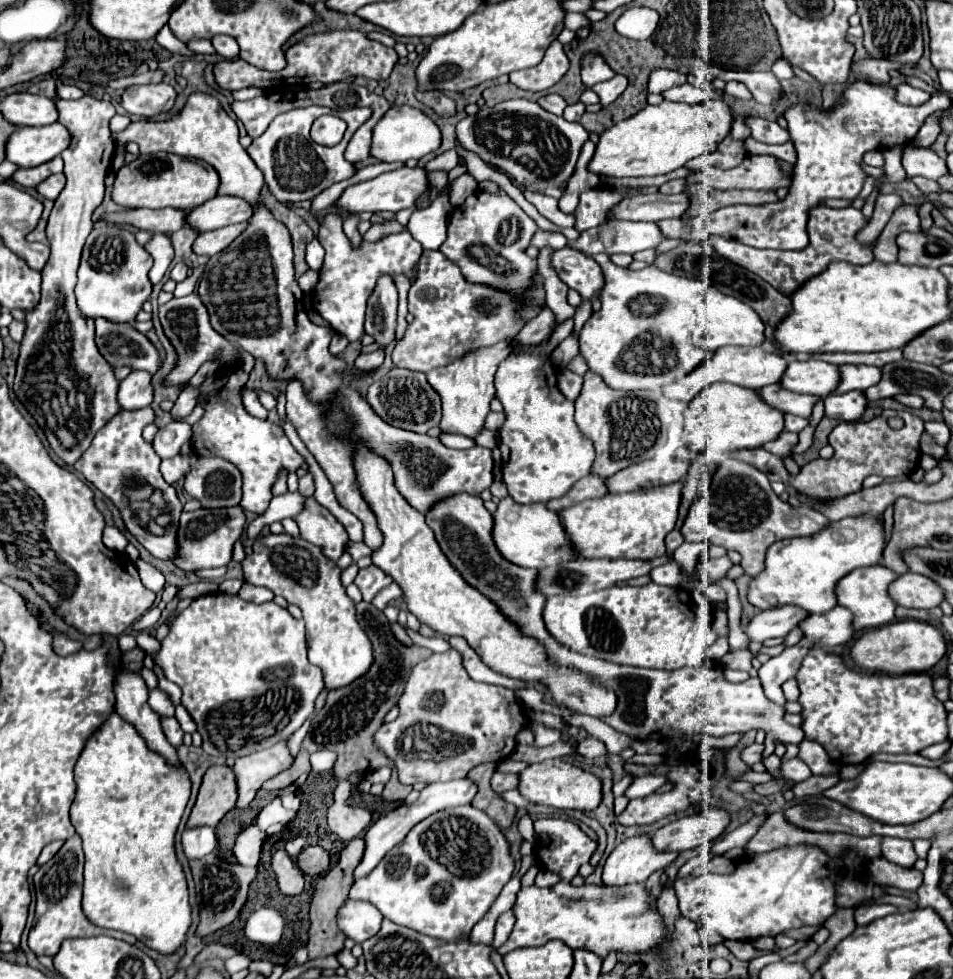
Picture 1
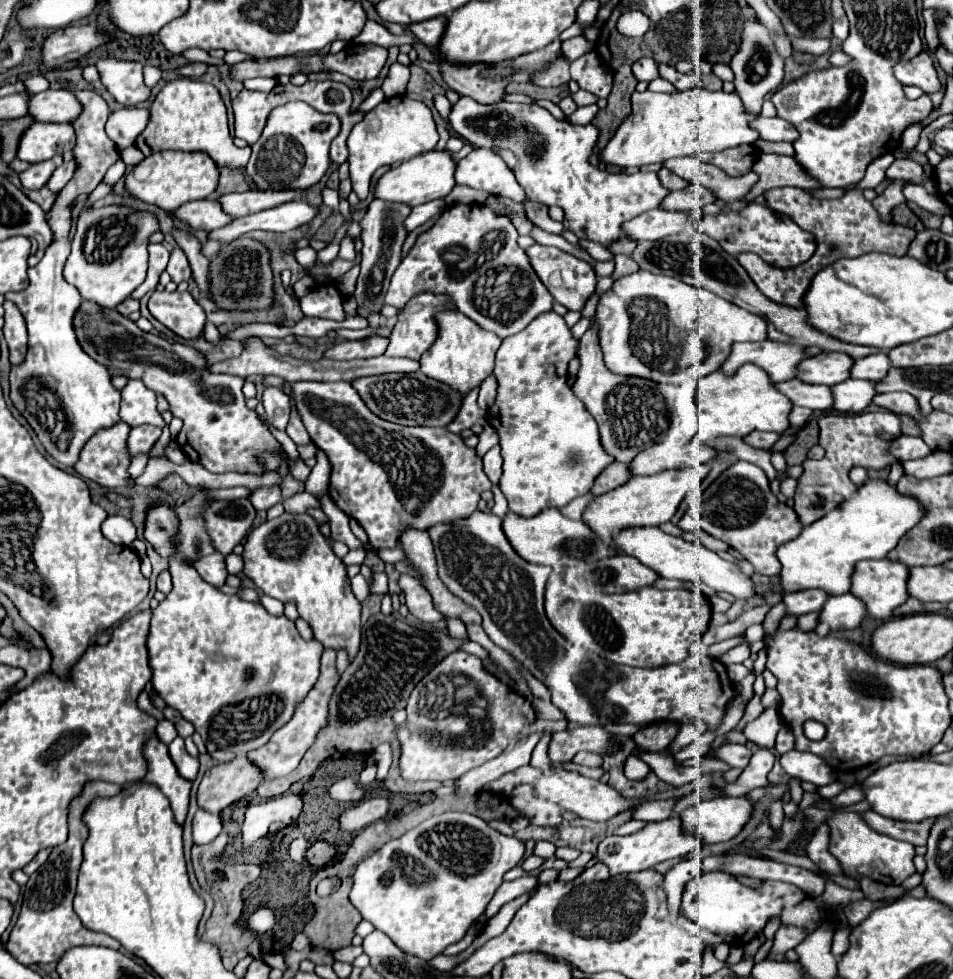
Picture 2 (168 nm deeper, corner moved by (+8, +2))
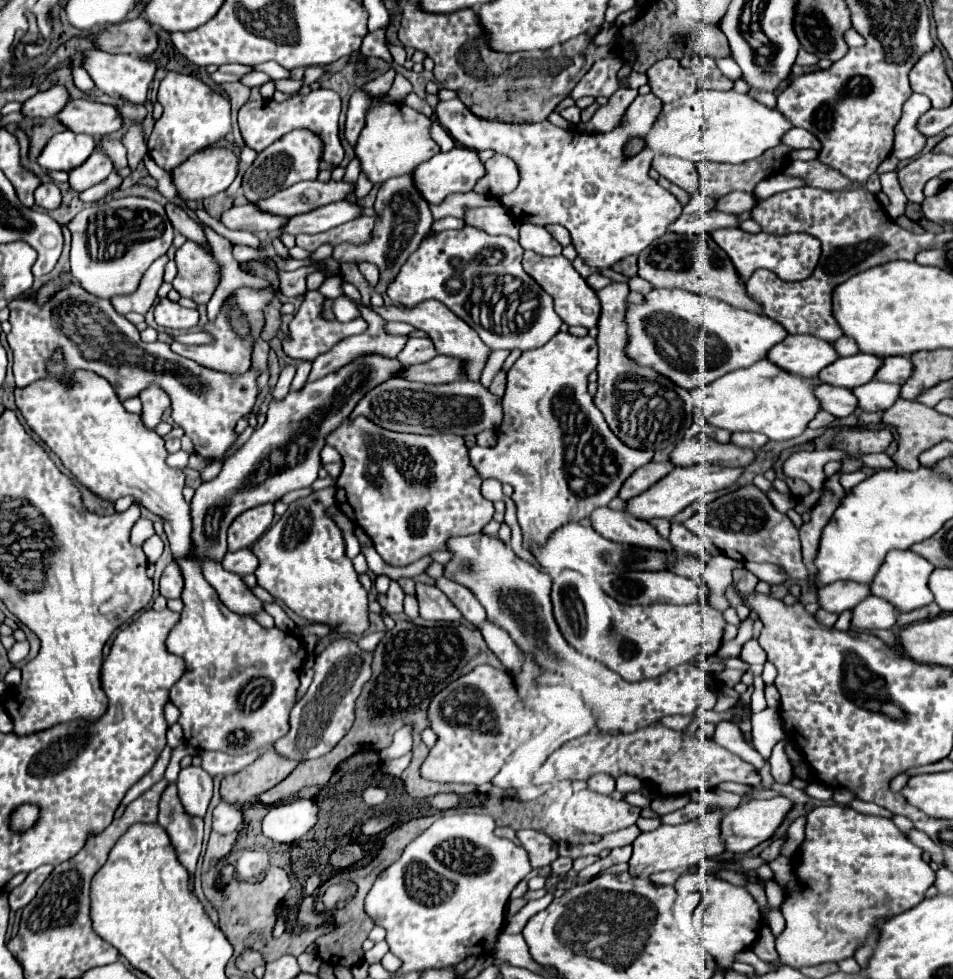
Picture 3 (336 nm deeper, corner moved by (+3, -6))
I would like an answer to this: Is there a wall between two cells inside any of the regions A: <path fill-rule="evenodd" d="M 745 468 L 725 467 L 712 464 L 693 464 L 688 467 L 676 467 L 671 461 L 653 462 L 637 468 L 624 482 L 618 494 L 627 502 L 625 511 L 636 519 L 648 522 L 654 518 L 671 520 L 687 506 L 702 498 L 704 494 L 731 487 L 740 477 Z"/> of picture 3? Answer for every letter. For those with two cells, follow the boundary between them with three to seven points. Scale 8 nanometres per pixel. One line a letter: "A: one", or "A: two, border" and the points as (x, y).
A: two, border (676, 467), (644, 491), (632, 497), (627, 503)

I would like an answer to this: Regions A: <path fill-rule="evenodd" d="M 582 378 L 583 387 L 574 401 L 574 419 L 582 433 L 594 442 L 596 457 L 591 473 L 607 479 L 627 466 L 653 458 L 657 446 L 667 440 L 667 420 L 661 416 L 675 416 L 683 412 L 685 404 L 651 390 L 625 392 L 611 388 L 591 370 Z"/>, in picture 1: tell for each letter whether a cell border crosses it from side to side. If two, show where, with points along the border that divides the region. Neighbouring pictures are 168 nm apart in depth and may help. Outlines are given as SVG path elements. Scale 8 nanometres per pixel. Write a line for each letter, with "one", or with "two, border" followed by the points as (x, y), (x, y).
A: one

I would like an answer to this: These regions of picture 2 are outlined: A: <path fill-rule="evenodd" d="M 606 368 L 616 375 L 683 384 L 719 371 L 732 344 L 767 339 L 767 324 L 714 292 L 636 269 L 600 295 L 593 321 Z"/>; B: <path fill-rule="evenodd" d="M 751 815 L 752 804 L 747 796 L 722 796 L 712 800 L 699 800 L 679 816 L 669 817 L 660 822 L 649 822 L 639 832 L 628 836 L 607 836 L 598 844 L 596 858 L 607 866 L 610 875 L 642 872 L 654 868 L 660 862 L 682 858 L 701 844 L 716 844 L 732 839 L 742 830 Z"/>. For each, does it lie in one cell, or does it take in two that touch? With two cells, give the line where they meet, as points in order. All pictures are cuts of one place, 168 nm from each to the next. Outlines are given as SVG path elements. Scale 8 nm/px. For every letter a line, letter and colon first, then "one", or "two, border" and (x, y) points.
A: one
B: two, border (679, 816), (680, 828), (686, 834), (694, 835), (701, 843)

